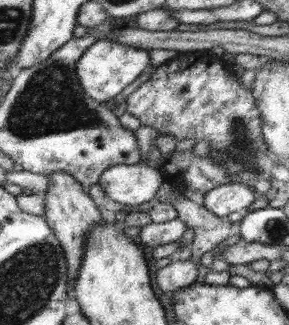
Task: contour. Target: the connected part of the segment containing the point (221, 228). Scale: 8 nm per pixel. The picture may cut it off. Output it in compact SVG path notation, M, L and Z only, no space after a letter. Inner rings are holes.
M164 180L159 187L156 197L162 203L171 203L171 206L177 211L178 219L187 225L188 229L194 231L192 237L192 256L197 267L196 284L204 283L205 275L209 269L200 263L204 253L217 249L218 244L224 241L229 235L236 232L235 225L230 222L224 222L222 217L214 215L204 206L196 204L186 196L177 198L174 191L178 189L172 181Z

